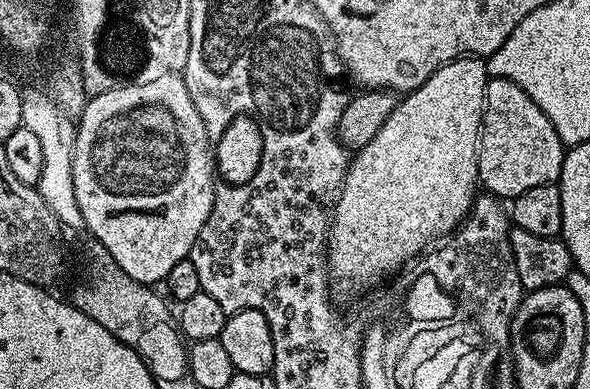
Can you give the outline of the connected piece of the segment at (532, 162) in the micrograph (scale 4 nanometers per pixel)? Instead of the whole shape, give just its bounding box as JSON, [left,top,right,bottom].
[478,77,566,199]

